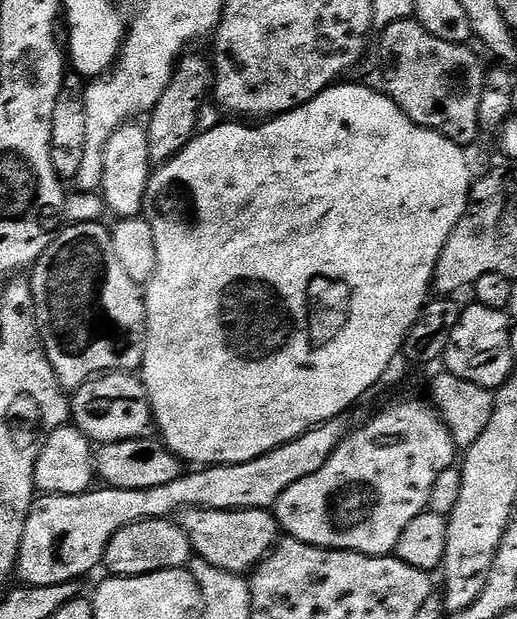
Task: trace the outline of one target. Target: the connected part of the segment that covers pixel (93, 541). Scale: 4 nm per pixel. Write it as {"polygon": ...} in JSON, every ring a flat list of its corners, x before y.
{"polygon":[[339,417,321,423,306,431,300,437,264,453,247,463,227,463,225,465,206,465,194,469,191,473,183,473,176,481,168,481,168,485,156,485,156,489,120,489,119,487,103,486,102,491,91,489,79,495,47,495,35,498,34,507,28,512,28,521,24,525,24,537,20,541,20,553,16,575,25,586,43,587,44,585,60,585,82,581,89,571,100,567,104,553,108,549,108,541,124,525,132,525,141,519,165,519,177,516,188,507,203,507,217,511,261,511,273,508,274,502,281,497,284,489,296,485,296,481,304,481,304,477,312,477,316,469,321,469,324,461,332,457,332,453,342,444,351,430,349,418]]}

